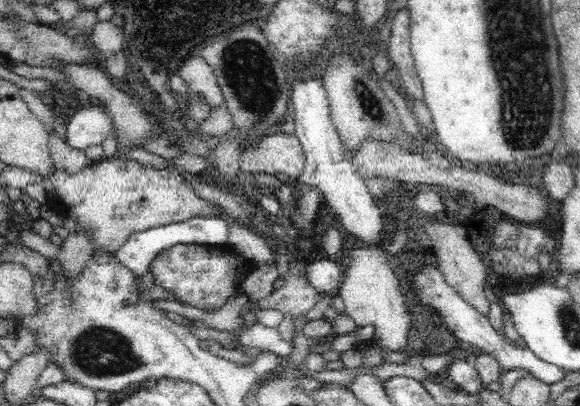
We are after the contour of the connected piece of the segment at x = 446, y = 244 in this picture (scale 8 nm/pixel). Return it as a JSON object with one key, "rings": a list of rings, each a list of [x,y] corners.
{"rings":[[[424,224],[422,228],[431,239],[432,252],[436,254],[438,269],[446,283],[460,295],[460,298],[476,309],[482,316],[490,312],[490,302],[484,295],[486,285],[486,265],[470,242],[467,230],[462,225]]]}

